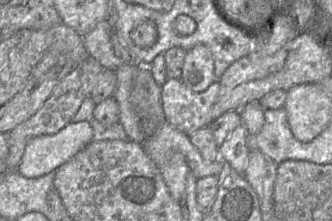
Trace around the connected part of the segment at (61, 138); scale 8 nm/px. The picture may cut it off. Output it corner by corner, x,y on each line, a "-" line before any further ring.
90,121
70,122
57,133
32,138
26,145
17,172
36,178
55,171
92,141

